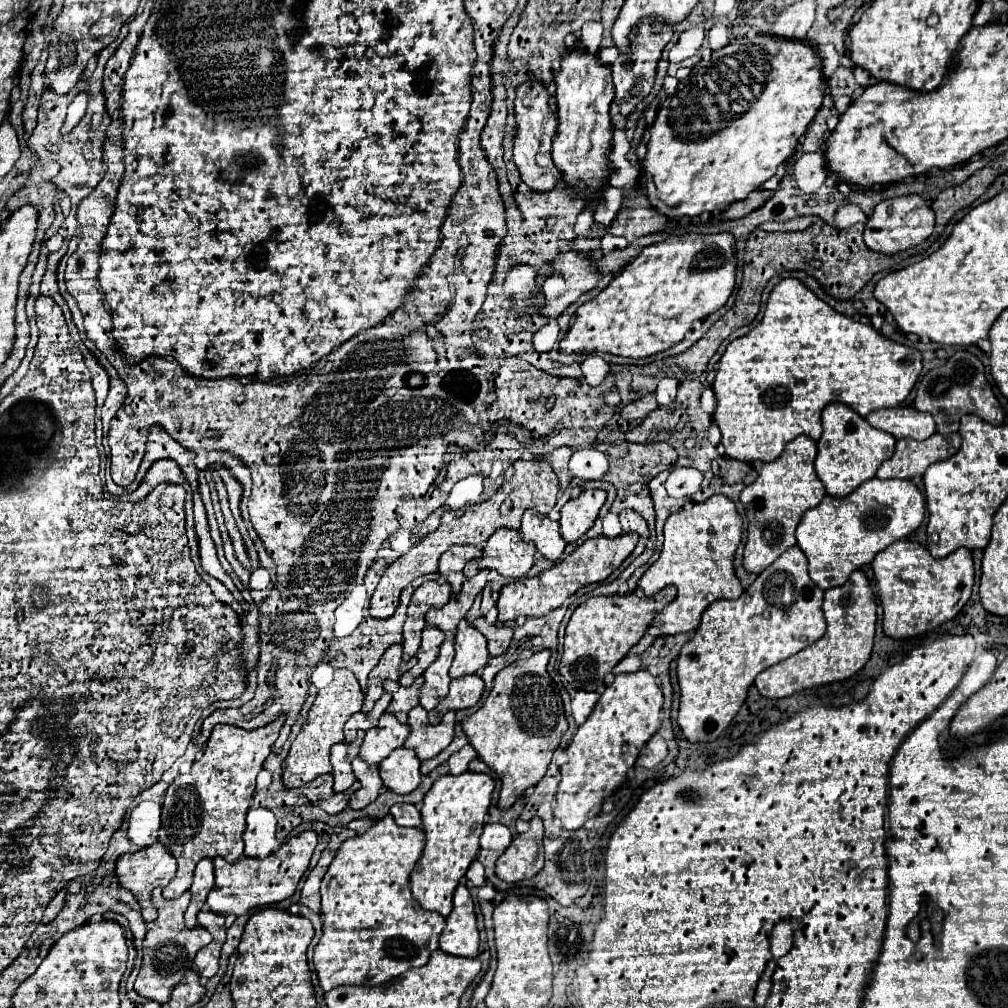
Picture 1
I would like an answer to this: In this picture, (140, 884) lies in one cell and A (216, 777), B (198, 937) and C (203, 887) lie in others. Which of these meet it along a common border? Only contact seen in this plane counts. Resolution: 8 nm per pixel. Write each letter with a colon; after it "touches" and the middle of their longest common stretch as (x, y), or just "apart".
A: touches (173, 856)
B: touches (154, 904)
C: apart

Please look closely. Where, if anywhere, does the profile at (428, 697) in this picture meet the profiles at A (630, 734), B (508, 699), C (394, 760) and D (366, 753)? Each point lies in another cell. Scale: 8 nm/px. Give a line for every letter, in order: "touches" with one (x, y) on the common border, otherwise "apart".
A: apart
B: apart
C: apart
D: apart

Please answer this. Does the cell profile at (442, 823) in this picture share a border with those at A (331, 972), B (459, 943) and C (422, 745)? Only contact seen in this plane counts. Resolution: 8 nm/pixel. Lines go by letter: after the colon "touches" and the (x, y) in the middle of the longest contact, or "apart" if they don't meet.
A: touches (409, 883)
B: touches (453, 897)
C: apart

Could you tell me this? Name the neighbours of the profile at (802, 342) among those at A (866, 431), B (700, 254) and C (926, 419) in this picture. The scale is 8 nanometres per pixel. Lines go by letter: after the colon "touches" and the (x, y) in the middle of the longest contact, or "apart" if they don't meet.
A: touches (836, 402)
B: apart
C: touches (882, 408)

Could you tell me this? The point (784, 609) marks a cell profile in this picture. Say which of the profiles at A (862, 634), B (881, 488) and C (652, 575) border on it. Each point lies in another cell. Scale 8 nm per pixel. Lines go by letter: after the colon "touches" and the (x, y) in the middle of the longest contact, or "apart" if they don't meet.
A: touches (805, 647)
B: touches (807, 568)
C: touches (714, 601)

